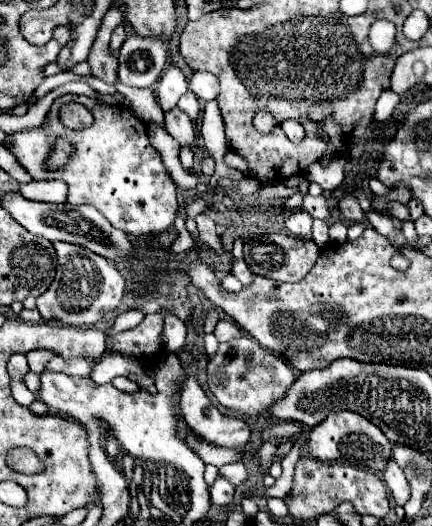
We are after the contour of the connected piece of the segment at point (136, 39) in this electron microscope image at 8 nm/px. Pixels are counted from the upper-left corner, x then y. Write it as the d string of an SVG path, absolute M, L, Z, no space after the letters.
M136 33L130 35L118 53L118 61L120 61L118 79L130 87L152 87L160 79L166 67L168 53L170 53L168 45L170 45L170 39L166 37L140 37Z

